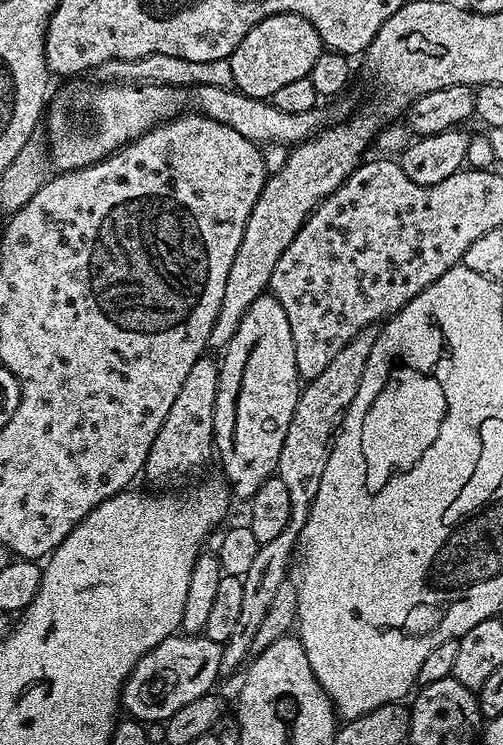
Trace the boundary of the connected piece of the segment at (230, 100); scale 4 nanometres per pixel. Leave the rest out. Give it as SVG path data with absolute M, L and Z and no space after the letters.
M198 84L195 85L192 94L192 104L196 107L193 109L198 110L199 115L209 116L214 122L222 122L222 126L230 126L234 130L238 130L238 134L242 134L242 138L255 140L260 146L270 144L295 146L304 140L309 140L326 124L319 107L299 114L286 114L286 110L278 110L278 106L274 106L268 100L250 98L246 94L236 91L235 87L219 88Z

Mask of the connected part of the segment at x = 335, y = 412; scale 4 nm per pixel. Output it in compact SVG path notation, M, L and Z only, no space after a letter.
M375 327L363 328L330 360L330 364L322 370L322 374L307 381L299 396L294 415L290 420L290 427L286 430L286 439L279 454L277 476L289 491L290 522L278 538L260 545L257 557L242 578L241 617L238 618L237 629L224 644L222 654L221 673L228 676L251 653L253 636L258 632L262 619L270 608L271 599L275 597L277 589L287 581L286 572L290 570L292 561L290 556L295 553L299 545L302 528L309 517L309 508L318 494L318 485L322 480L322 473L329 461L332 443L343 420L343 414L354 400L358 392L362 373L365 370L366 359L370 356L374 342L377 341L378 330Z

